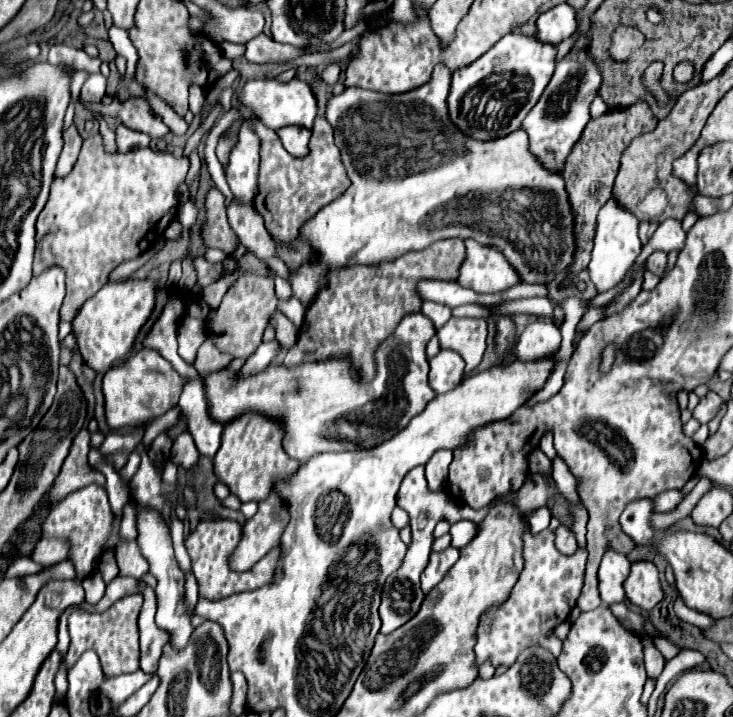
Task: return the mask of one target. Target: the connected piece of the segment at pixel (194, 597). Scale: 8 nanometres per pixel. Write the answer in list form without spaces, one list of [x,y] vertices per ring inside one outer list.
[[[193,573],[185,574],[185,600],[189,608],[194,608],[198,601],[198,583]]]

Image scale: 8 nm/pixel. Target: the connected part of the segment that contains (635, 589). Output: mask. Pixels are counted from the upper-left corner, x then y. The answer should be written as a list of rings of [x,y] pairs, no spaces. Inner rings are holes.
[[[644,560],[634,562],[632,572],[624,582],[624,592],[630,604],[642,608],[644,612],[650,612],[664,598],[656,566]]]

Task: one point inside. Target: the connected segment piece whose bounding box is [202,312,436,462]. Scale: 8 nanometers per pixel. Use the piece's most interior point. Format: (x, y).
(309, 400)

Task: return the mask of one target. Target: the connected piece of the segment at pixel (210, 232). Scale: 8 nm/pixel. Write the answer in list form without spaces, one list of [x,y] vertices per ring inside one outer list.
[[[214,186],[206,194],[206,222],[202,224],[202,242],[206,248],[218,248],[226,254],[232,254],[238,246],[236,234],[232,232],[226,220],[226,198]]]

